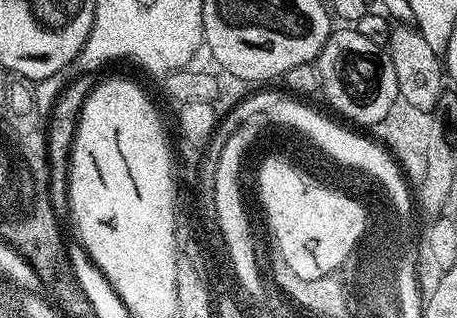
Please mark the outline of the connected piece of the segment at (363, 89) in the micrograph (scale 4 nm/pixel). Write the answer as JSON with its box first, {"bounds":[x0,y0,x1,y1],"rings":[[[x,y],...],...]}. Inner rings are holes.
{"bounds":[315,28,399,128],"rings":[[[355,28],[334,29],[327,44],[323,44],[315,65],[321,77],[320,93],[325,94],[329,106],[342,114],[342,119],[350,118],[361,126],[373,128],[377,122],[391,112],[391,104],[399,100],[395,64],[391,64],[388,53],[376,46],[367,36],[359,36]]]}

